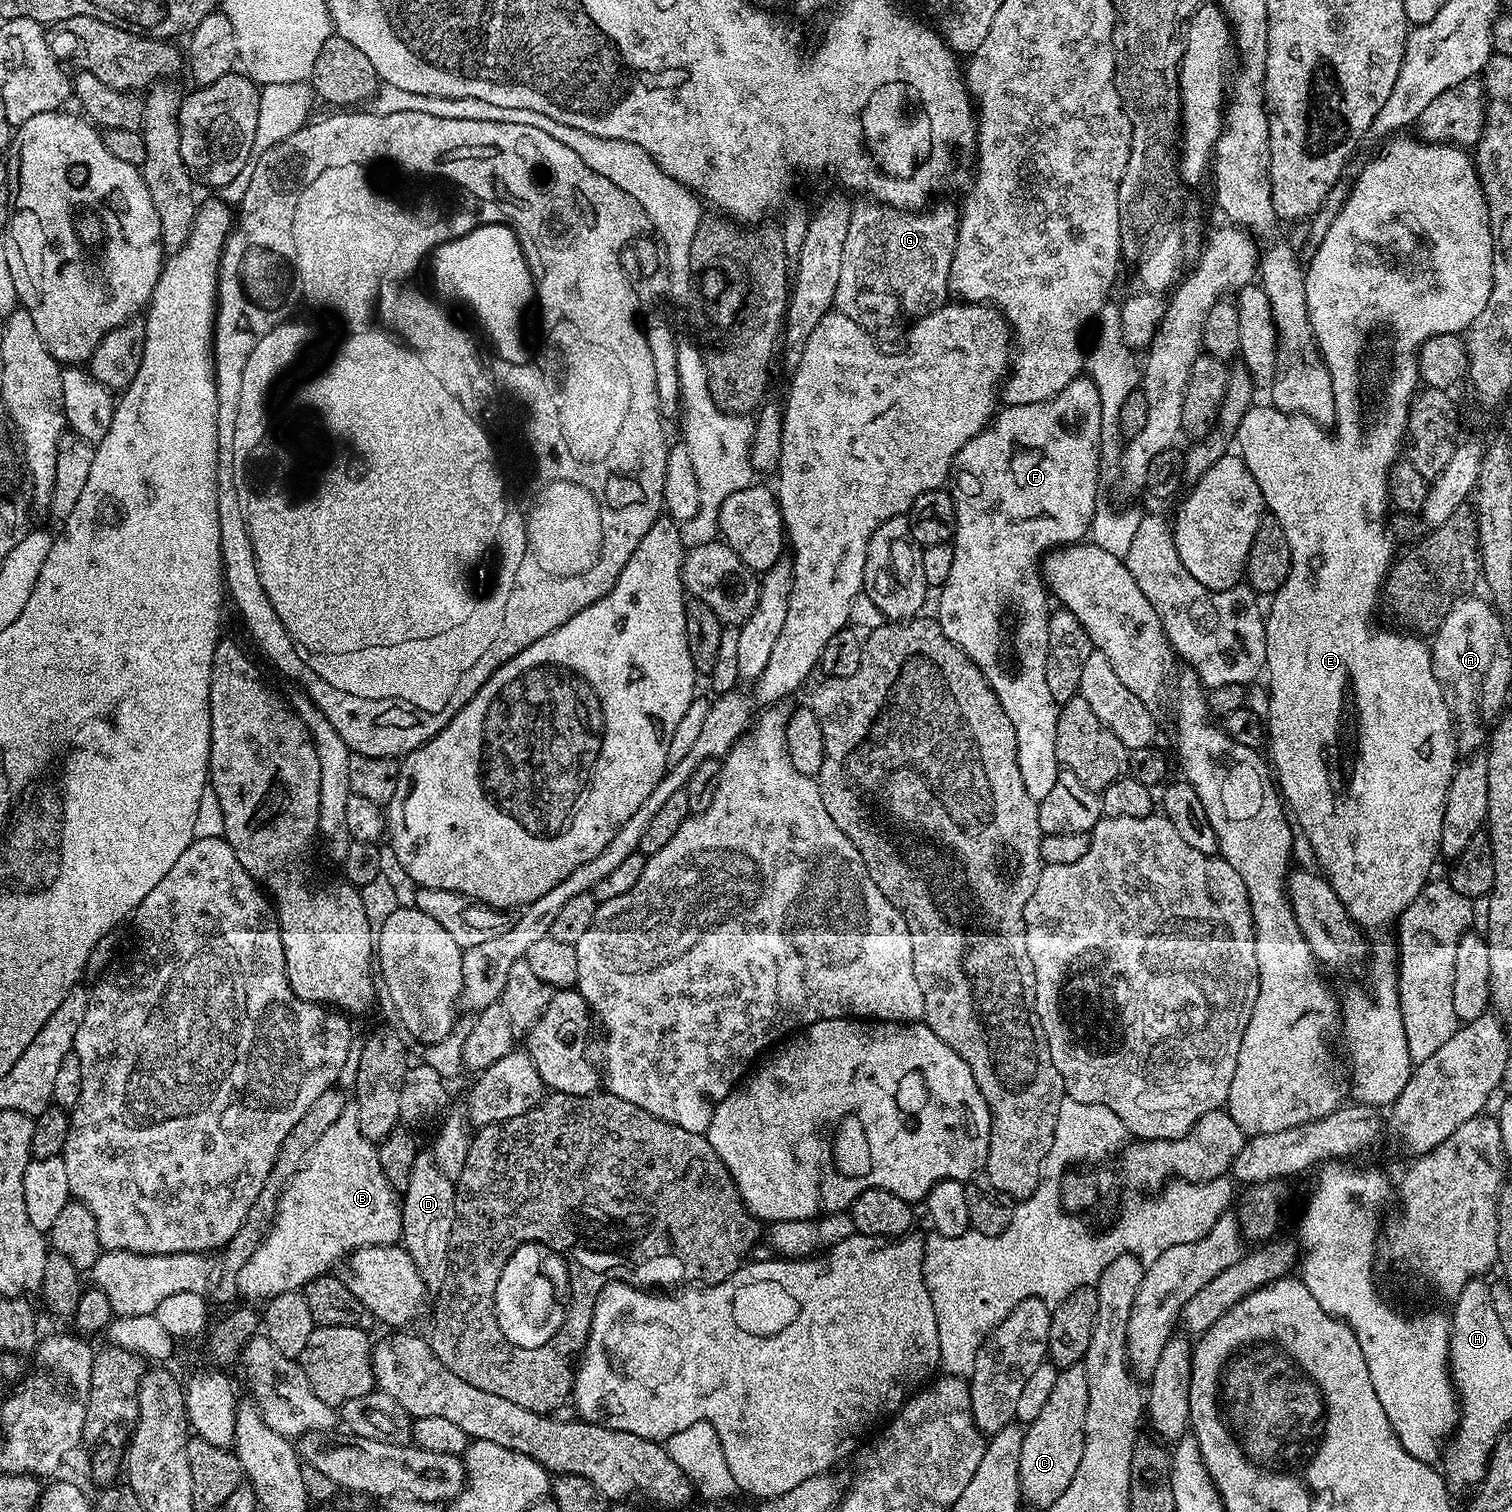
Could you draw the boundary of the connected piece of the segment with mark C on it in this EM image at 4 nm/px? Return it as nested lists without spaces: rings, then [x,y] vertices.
[[[1083,1363],[1061,1368],[1051,1387],[1050,1398],[1032,1424],[1024,1428],[1022,1458],[1018,1458],[1018,1482],[1025,1505],[1033,1504],[1047,1510],[1062,1498],[1062,1490],[1070,1486],[1078,1462],[1082,1462],[1086,1406],[1090,1402],[1090,1386],[1086,1386],[1086,1370]]]

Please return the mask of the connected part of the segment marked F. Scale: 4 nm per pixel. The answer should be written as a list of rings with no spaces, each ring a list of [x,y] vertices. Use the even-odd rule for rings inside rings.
[[[1077,378],[1066,386],[1053,398],[1037,404],[1010,404],[1001,407],[993,415],[990,423],[982,429],[977,436],[970,438],[962,450],[952,459],[954,480],[956,476],[956,488],[951,489],[952,501],[956,504],[956,535],[952,549],[954,550],[954,566],[950,570],[950,578],[939,589],[940,592],[940,616],[938,623],[943,629],[948,640],[954,642],[980,667],[982,674],[988,680],[989,686],[994,690],[998,702],[1002,702],[1002,708],[1006,710],[1006,716],[1016,731],[1018,738],[1018,770],[1022,770],[1022,786],[1026,786],[1026,794],[1030,798],[1040,801],[1050,794],[1058,774],[1062,771],[1056,757],[1056,713],[1058,705],[1054,698],[1050,698],[1050,689],[1046,686],[1046,662],[1048,661],[1048,618],[1050,607],[1050,592],[1046,587],[1042,575],[1042,561],[1045,555],[1054,548],[1062,548],[1069,544],[1081,543],[1089,535],[1092,519],[1098,507],[1096,491],[1102,485],[1102,473],[1100,470],[1100,399],[1098,390],[1090,378]]]

